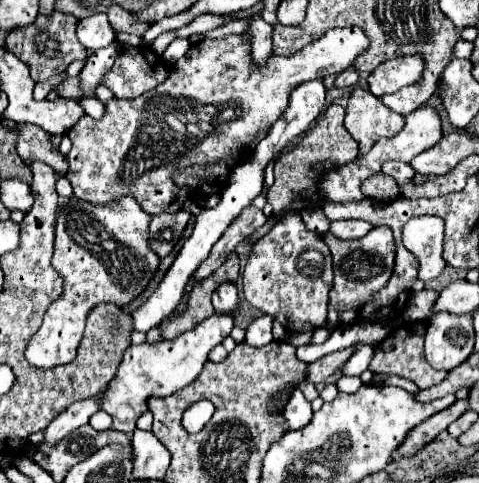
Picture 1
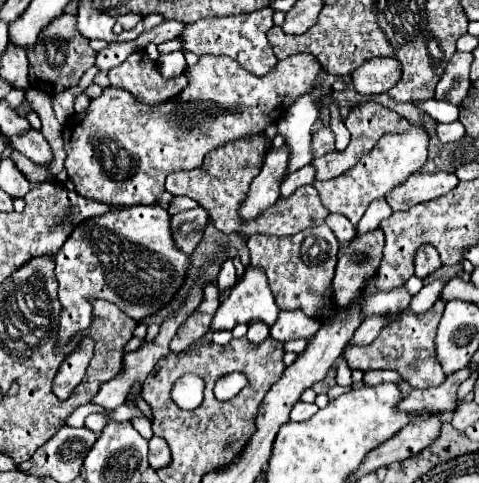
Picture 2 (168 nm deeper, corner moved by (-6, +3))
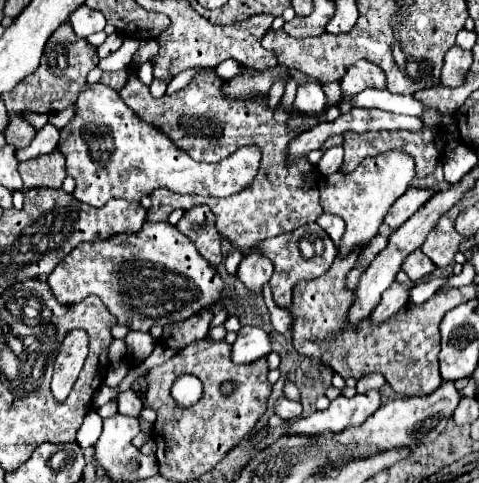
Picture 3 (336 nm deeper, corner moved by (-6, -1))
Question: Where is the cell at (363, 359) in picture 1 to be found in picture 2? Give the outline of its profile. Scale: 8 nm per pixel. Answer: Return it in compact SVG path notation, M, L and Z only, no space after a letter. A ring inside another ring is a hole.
M338 362L338 372L336 372L336 384L338 386L350 386L352 384L352 380L350 380L350 374L352 374L352 370L344 364L344 362Z

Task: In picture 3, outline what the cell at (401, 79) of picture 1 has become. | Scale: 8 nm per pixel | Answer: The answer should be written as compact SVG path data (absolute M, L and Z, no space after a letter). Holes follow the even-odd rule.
M360 60L346 72L340 86L344 96L354 96L366 88L386 88L386 74L380 72L376 64Z

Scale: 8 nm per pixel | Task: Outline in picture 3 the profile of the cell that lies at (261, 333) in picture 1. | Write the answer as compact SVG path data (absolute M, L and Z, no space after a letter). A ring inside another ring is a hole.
M242 326L236 342L232 344L232 360L236 364L248 364L272 352L270 336L258 326Z

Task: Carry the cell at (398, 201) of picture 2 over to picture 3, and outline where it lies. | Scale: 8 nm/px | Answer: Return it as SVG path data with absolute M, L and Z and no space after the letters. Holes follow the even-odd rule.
M408 188L388 210L384 222L396 230L398 226L402 226L412 214L416 214L428 200L430 196L436 194L436 188Z

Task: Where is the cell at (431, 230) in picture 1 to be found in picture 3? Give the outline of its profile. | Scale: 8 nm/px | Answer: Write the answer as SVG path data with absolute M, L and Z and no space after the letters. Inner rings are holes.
M414 250L402 264L402 270L410 276L410 280L422 280L428 274L432 274L436 270L434 262L422 252L422 250Z

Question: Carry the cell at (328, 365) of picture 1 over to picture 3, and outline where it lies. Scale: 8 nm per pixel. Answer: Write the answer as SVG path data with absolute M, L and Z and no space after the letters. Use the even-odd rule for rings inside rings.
M398 282L392 284L392 288L388 288L382 294L380 304L370 314L370 322L374 326L378 326L378 324L384 324L388 320L388 316L394 316L408 302L408 290L410 290L408 286L400 286Z

